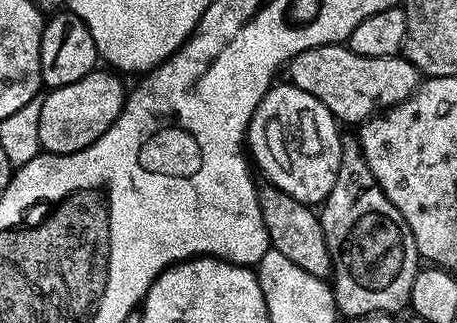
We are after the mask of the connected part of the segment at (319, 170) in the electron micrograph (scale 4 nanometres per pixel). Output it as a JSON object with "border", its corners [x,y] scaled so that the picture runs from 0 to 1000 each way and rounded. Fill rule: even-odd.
{"border":[[[602,260],[573,300],[551,359],[543,464],[554,511],[573,523],[589,573],[630,594],[650,625],[702,632],[726,594],[744,520],[744,381],[691,297],[674,297],[674,285],[632,260]]]}

